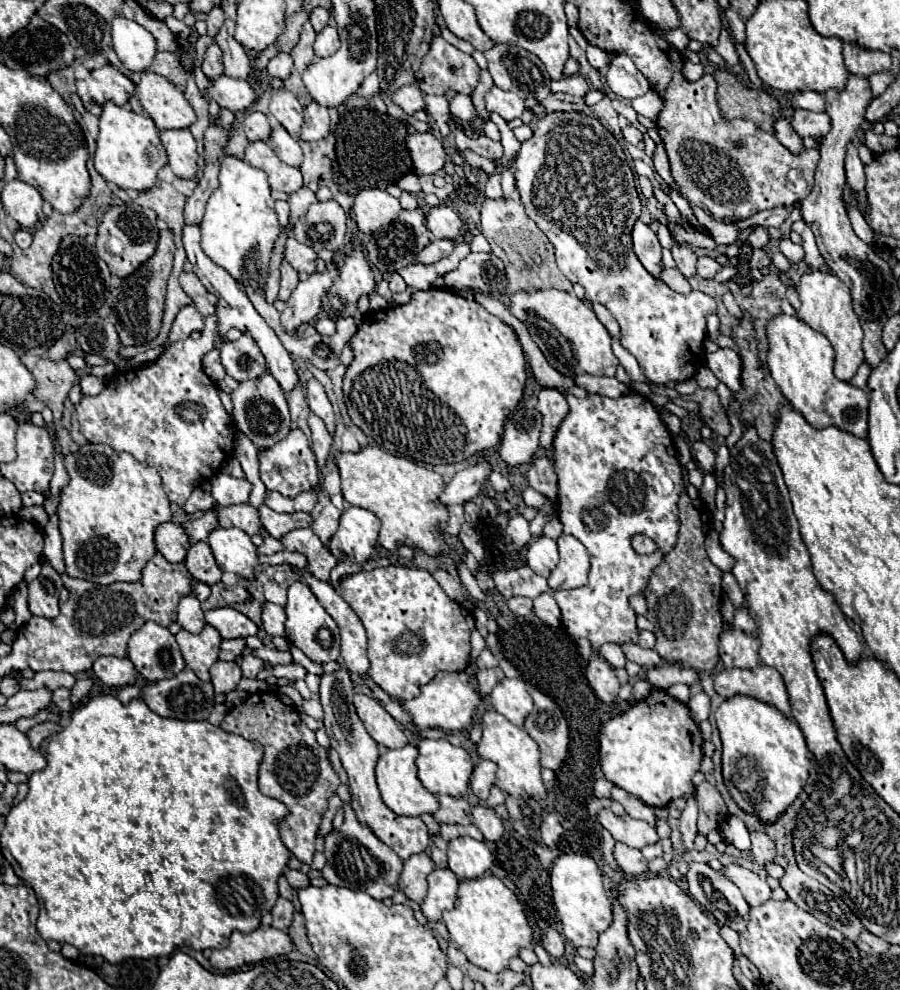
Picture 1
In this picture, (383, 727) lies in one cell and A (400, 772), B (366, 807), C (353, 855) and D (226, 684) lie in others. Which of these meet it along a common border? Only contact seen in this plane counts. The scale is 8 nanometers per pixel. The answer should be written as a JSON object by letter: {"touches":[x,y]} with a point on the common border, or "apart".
{"A":{"touches":[400,747]},"B":{"touches":[362,721]},"C":"apart","D":"apart"}

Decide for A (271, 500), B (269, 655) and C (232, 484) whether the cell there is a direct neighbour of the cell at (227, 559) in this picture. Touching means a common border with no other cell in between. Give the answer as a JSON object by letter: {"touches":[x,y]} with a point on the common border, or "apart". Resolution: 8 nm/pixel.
{"A":"apart","B":"apart","C":"apart"}

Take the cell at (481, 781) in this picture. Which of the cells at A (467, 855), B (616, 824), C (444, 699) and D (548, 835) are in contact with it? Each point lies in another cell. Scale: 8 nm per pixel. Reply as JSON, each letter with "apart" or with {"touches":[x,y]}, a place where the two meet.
{"A":"apart","B":"apart","C":"apart","D":"apart"}

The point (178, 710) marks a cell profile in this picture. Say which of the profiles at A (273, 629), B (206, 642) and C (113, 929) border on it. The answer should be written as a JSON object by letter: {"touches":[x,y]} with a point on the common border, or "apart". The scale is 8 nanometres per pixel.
{"A":"apart","B":{"touches":[195,674]},"C":{"touches":[169,717]}}

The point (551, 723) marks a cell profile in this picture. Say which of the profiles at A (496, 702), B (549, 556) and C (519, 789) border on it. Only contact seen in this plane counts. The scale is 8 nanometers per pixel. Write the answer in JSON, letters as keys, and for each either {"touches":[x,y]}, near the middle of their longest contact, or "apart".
{"A":{"touches":[532,707]},"B":"apart","C":{"touches":[536,744]}}

